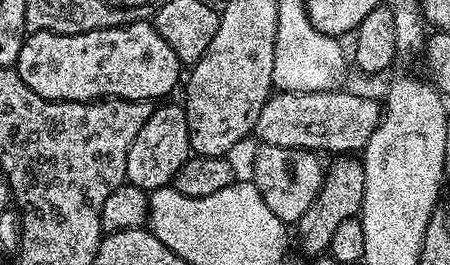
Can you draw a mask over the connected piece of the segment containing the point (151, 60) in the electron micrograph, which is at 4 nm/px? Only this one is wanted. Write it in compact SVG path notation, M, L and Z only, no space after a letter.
M149 20L87 33L32 33L23 41L16 62L20 79L49 101L117 99L154 103L169 98L166 96L177 85L179 88L178 72L183 69L176 51L168 47Z

